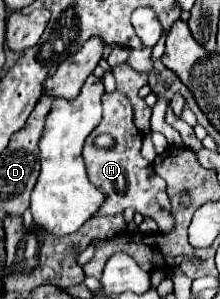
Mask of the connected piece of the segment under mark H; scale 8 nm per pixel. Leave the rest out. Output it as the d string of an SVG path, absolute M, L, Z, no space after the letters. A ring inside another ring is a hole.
M112 92L102 98L104 106L104 118L102 122L92 130L92 134L86 138L84 144L84 162L88 170L90 182L106 196L106 202L100 206L100 216L116 216L122 214L126 208L134 208L144 218L156 220L160 232L172 230L174 220L170 216L170 200L166 196L166 182L154 174L152 164L148 164L140 156L142 148L142 132L134 126L132 118L132 106L124 94ZM102 136L108 136L110 146L100 146L98 140Z

